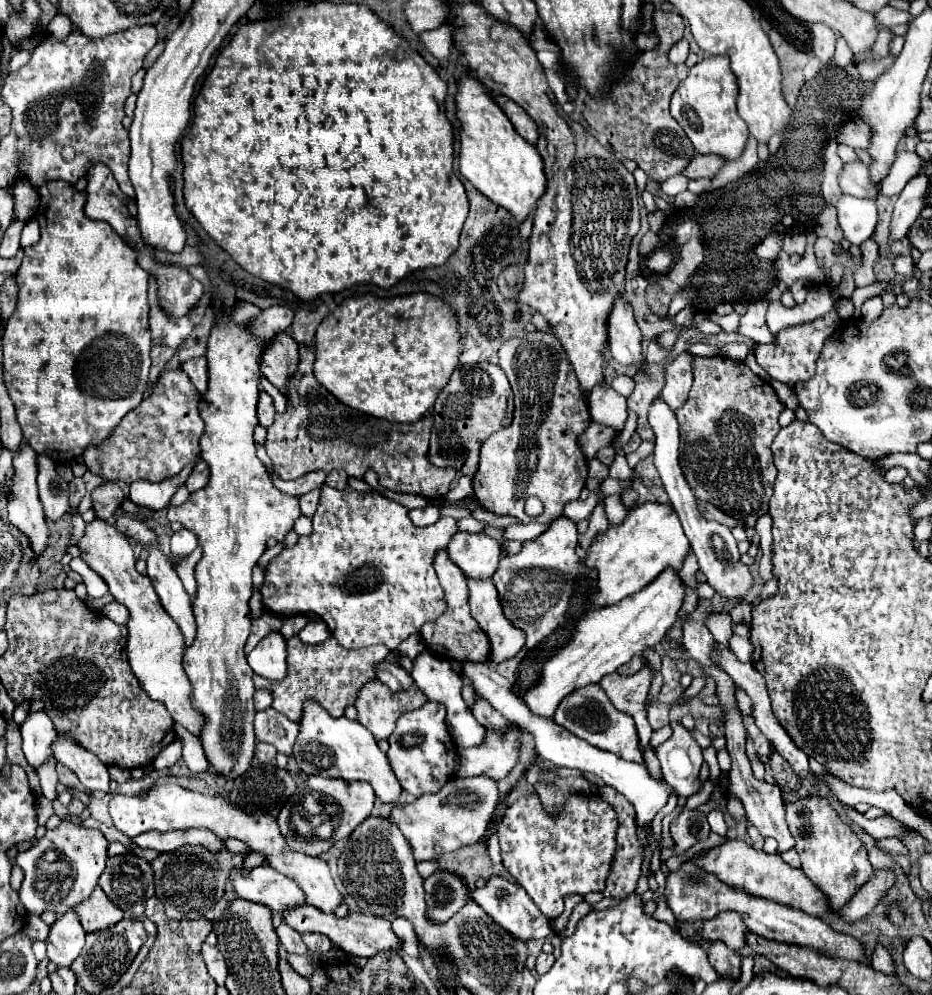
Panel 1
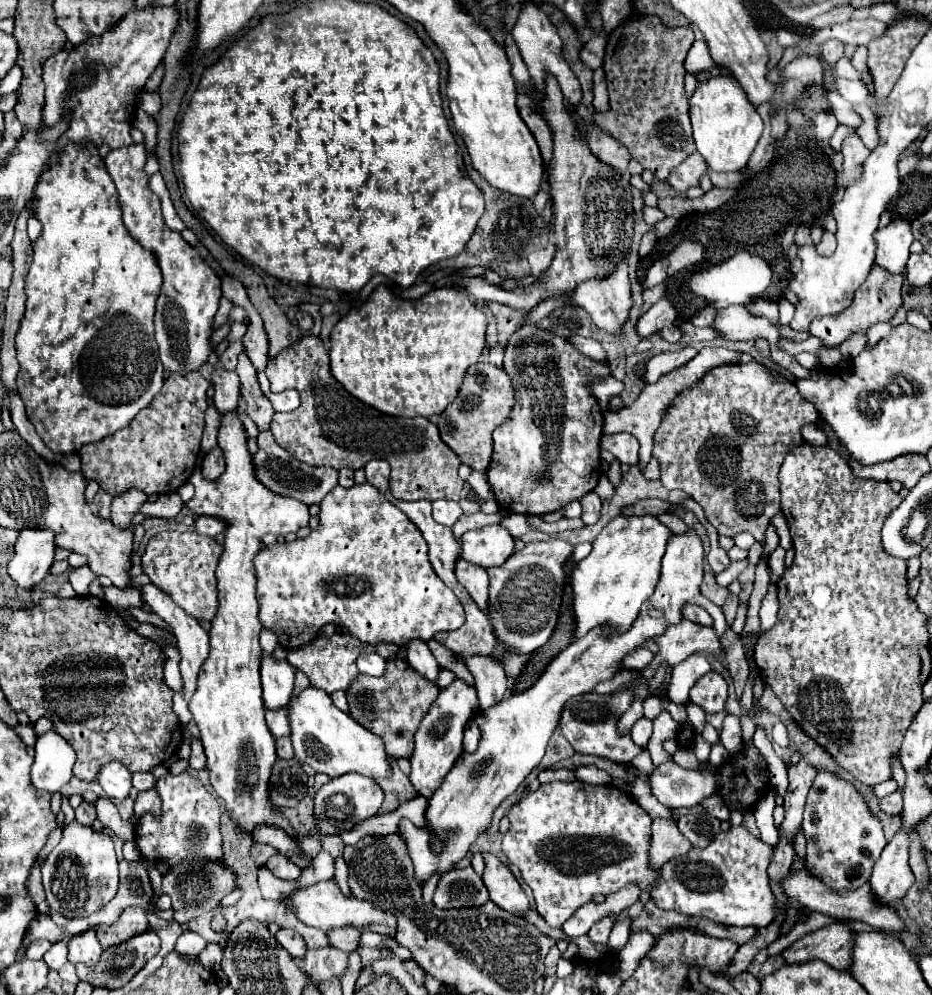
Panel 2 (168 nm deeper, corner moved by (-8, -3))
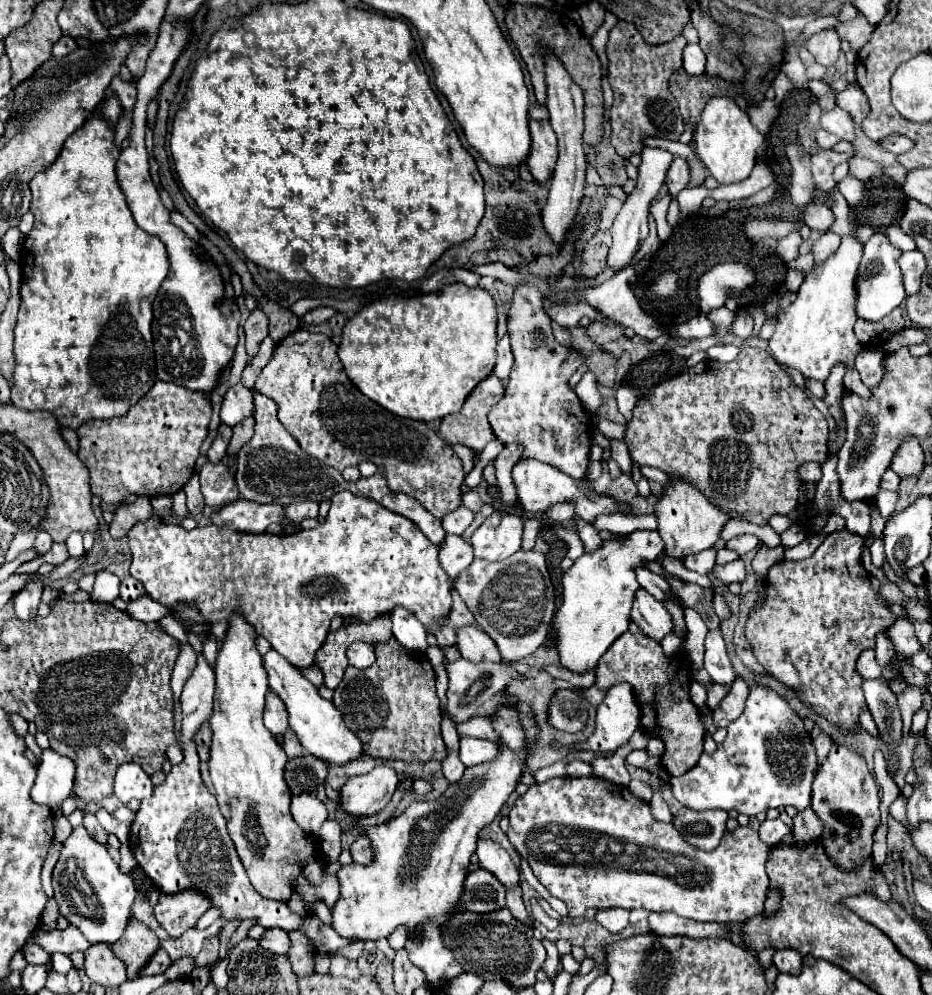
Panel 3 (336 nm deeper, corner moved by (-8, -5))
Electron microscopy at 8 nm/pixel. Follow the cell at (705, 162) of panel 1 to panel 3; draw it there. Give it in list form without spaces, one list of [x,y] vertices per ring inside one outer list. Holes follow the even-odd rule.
[[[676,157],[666,173],[666,187],[672,193],[672,197],[682,191],[684,187],[688,187],[688,179],[690,179],[690,165],[686,159]]]

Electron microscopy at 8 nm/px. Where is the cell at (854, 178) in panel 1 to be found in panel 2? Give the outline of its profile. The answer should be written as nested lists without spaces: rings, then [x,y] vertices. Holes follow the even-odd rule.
[[[850,133],[844,139],[840,153],[844,155],[844,167],[842,167],[842,173],[840,173],[840,179],[838,179],[838,187],[846,189],[854,179],[860,177],[862,163],[870,155],[870,151],[866,149],[866,145],[858,137],[858,133]]]

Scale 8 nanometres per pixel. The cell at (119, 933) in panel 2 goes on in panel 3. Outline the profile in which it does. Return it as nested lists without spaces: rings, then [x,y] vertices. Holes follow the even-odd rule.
[[[130,917],[122,939],[112,943],[110,949],[126,965],[128,979],[136,979],[142,963],[146,963],[146,959],[158,949],[158,937],[142,921]]]

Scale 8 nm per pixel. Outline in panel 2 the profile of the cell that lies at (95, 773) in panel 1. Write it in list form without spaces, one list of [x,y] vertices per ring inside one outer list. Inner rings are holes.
[[[112,761],[104,765],[98,773],[98,783],[112,799],[126,799],[132,789],[132,773],[122,767],[120,761]]]

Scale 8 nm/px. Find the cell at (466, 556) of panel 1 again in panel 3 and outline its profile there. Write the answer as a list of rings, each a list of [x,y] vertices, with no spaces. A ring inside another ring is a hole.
[[[492,513],[470,537],[474,557],[486,561],[502,561],[514,555],[522,543],[522,517]]]

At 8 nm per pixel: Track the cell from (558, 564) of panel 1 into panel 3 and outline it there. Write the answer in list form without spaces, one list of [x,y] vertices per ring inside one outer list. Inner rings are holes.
[[[520,549],[506,561],[488,563],[474,559],[472,565],[454,581],[454,587],[474,613],[476,623],[498,645],[504,661],[520,661],[544,643],[556,613],[556,597],[544,553]]]

